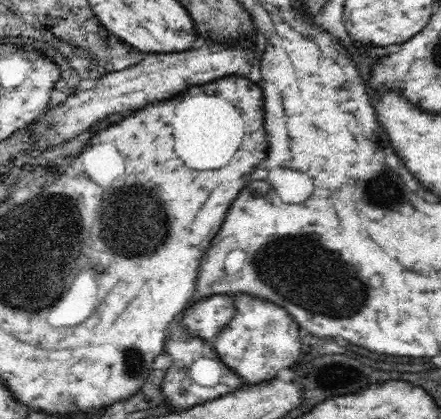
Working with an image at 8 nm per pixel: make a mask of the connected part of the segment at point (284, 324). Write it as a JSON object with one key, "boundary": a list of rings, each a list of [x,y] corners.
{"boundary":[[[240,292],[231,296],[235,297],[237,313],[233,315],[230,323],[220,330],[213,345],[219,354],[220,362],[229,365],[237,375],[241,375],[245,383],[261,383],[275,379],[275,375],[281,369],[291,367],[301,353],[299,325],[283,307],[277,307],[275,303],[262,297]]]}

